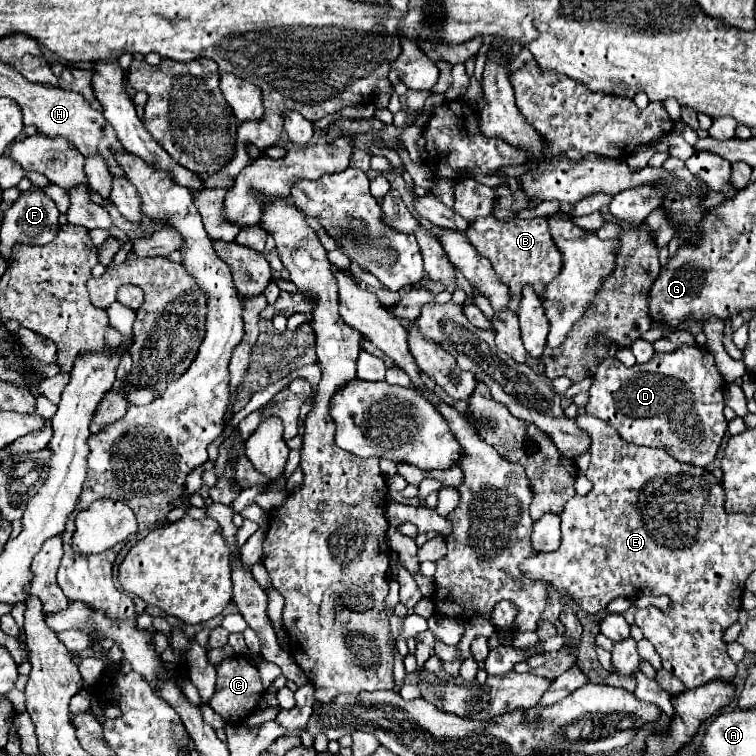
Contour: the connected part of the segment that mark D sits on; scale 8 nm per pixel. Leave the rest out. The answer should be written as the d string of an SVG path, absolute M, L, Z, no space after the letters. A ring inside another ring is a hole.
M592 341L590 347L600 349L604 355L602 363L596 369L594 383L590 387L590 401L586 405L586 413L600 417L608 425L612 425L622 439L634 443L634 445L644 445L644 447L656 447L656 449L666 449L674 459L680 463L690 463L698 467L708 467L716 451L722 443L722 437L726 433L728 421L724 419L724 379L718 373L714 365L714 355L706 349L702 351L700 347L680 347L674 353L656 353L654 359L646 365L634 365L634 367L624 367L620 361L612 359L606 351L606 347L598 341Z

